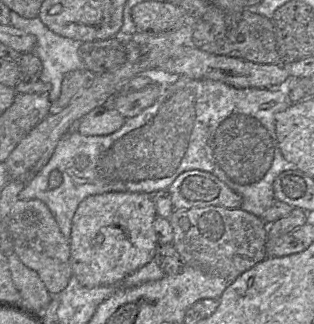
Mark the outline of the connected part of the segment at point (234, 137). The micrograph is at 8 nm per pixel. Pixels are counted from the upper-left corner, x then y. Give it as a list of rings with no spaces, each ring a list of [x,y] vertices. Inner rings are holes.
[[[174,77],[172,81],[163,86],[160,95],[152,105],[142,110],[136,116],[126,118],[123,125],[117,131],[109,135],[94,136],[82,135],[77,130],[69,131],[59,140],[47,164],[27,181],[24,188],[19,192],[18,197],[20,200],[39,199],[44,202],[53,214],[62,234],[65,238],[70,239],[73,216],[80,202],[86,197],[107,192],[132,192],[152,195],[159,190],[168,189],[183,172],[202,170],[212,173],[239,194],[242,198],[241,209],[261,217],[265,210],[275,202],[273,183],[277,176],[284,171],[297,169],[294,163],[288,162],[283,157],[278,144],[275,126],[275,115],[286,110],[291,104],[292,102],[289,100],[287,90],[284,87],[235,88],[220,81]],[[53,170],[58,170],[62,174],[62,182],[55,188],[51,188],[49,183],[49,177]]]

